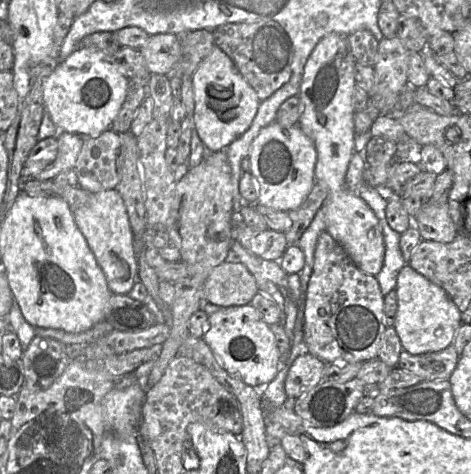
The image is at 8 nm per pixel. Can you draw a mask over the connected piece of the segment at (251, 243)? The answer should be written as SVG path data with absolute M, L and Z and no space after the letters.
M235 204L232 213L232 239L237 240L251 253L265 259L279 261L288 247L285 234L271 229L265 231L254 231L243 221L239 211L235 211Z

